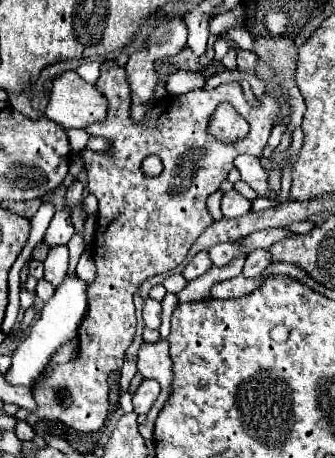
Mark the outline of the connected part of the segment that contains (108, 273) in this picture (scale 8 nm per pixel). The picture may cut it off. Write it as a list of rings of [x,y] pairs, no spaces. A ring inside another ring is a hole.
[[[113,59],[103,61],[103,63],[101,63],[101,75],[99,75],[95,87],[103,93],[103,97],[107,97],[107,101],[109,101],[109,111],[107,111],[105,121],[95,123],[95,125],[87,125],[85,131],[91,133],[91,135],[103,135],[103,137],[109,139],[111,145],[113,145],[111,153],[95,153],[95,151],[91,151],[91,149],[79,151],[81,161],[83,161],[85,171],[87,171],[87,189],[89,189],[89,193],[93,193],[93,195],[97,197],[97,201],[99,201],[97,231],[95,231],[93,247],[91,247],[91,259],[95,261],[97,273],[95,273],[95,281],[91,281],[89,287],[87,287],[87,313],[85,313],[85,317],[83,317],[83,321],[81,321],[81,325],[79,325],[79,357],[75,357],[75,361],[69,361],[69,363],[63,363],[63,365],[55,365],[53,369],[47,367],[47,371],[51,371],[51,373],[49,373],[45,379],[41,379],[41,381],[35,383],[35,387],[33,387],[33,399],[35,399],[35,403],[37,403],[37,409],[31,411],[29,417],[27,417],[27,423],[29,423],[31,427],[43,425],[43,421],[59,421],[59,423],[63,423],[63,425],[67,425],[67,427],[71,427],[71,429],[75,429],[75,431],[99,431],[99,429],[105,425],[105,419],[107,419],[107,415],[109,415],[109,401],[107,401],[107,397],[109,397],[109,385],[107,385],[107,377],[109,377],[113,371],[119,371],[119,369],[121,369],[125,349],[131,345],[131,341],[133,341],[133,337],[135,337],[133,293],[139,289],[139,285],[141,285],[145,279],[153,277],[153,275],[159,275],[159,273],[167,273],[169,269],[175,269],[179,263],[183,263],[183,259],[187,257],[187,253],[189,253],[191,245],[195,243],[195,239],[203,233],[203,229],[205,229],[207,225],[213,223],[213,219],[211,219],[211,215],[209,215],[209,211],[207,211],[207,207],[205,207],[207,197],[209,197],[211,193],[215,193],[215,191],[219,189],[219,185],[227,179],[227,175],[229,175],[229,171],[231,171],[231,167],[233,167],[233,159],[235,159],[237,155],[249,153],[249,155],[261,157],[261,151],[263,151],[263,147],[267,145],[267,139],[269,139],[269,135],[271,135],[271,127],[273,127],[273,123],[275,123],[275,117],[277,117],[277,113],[279,113],[279,105],[281,105],[279,99],[273,99],[271,95],[263,95],[263,97],[259,97],[261,105],[259,105],[259,107],[251,107],[251,105],[247,105],[239,83],[225,83],[225,85],[219,85],[219,87],[209,89],[209,91],[207,91],[207,89],[197,89],[197,91],[189,91],[187,95],[181,95],[181,97],[167,95],[167,97],[163,97],[163,99],[157,99],[157,101],[149,107],[147,117],[143,117],[143,121],[131,121],[131,117],[129,117],[129,111],[131,111],[131,91],[129,91],[129,81],[127,81],[127,75],[125,75],[125,67],[119,67]],[[223,101],[229,101],[229,103],[235,107],[235,111],[237,111],[243,119],[249,121],[251,131],[249,131],[249,135],[247,135],[243,141],[237,141],[237,143],[227,145],[227,143],[215,141],[215,139],[207,133],[207,123],[209,123],[209,119],[211,119],[215,107],[217,107],[219,103],[223,103]],[[147,155],[159,155],[159,157],[161,157],[165,169],[163,169],[163,173],[161,173],[159,177],[145,177],[145,175],[141,173],[141,161],[143,161]]]

